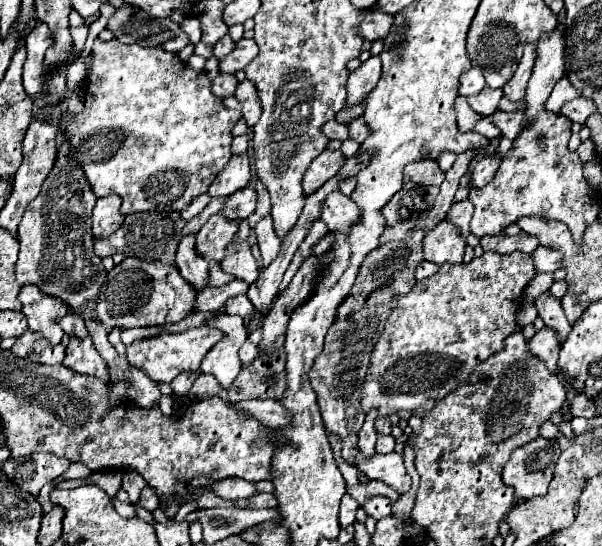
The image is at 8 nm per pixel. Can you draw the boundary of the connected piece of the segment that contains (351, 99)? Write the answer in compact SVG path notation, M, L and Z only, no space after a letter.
M370 57L366 63L362 63L356 71L350 73L348 79L348 105L356 105L360 101L364 101L366 93L370 93L382 73L382 65L380 65L380 57Z

